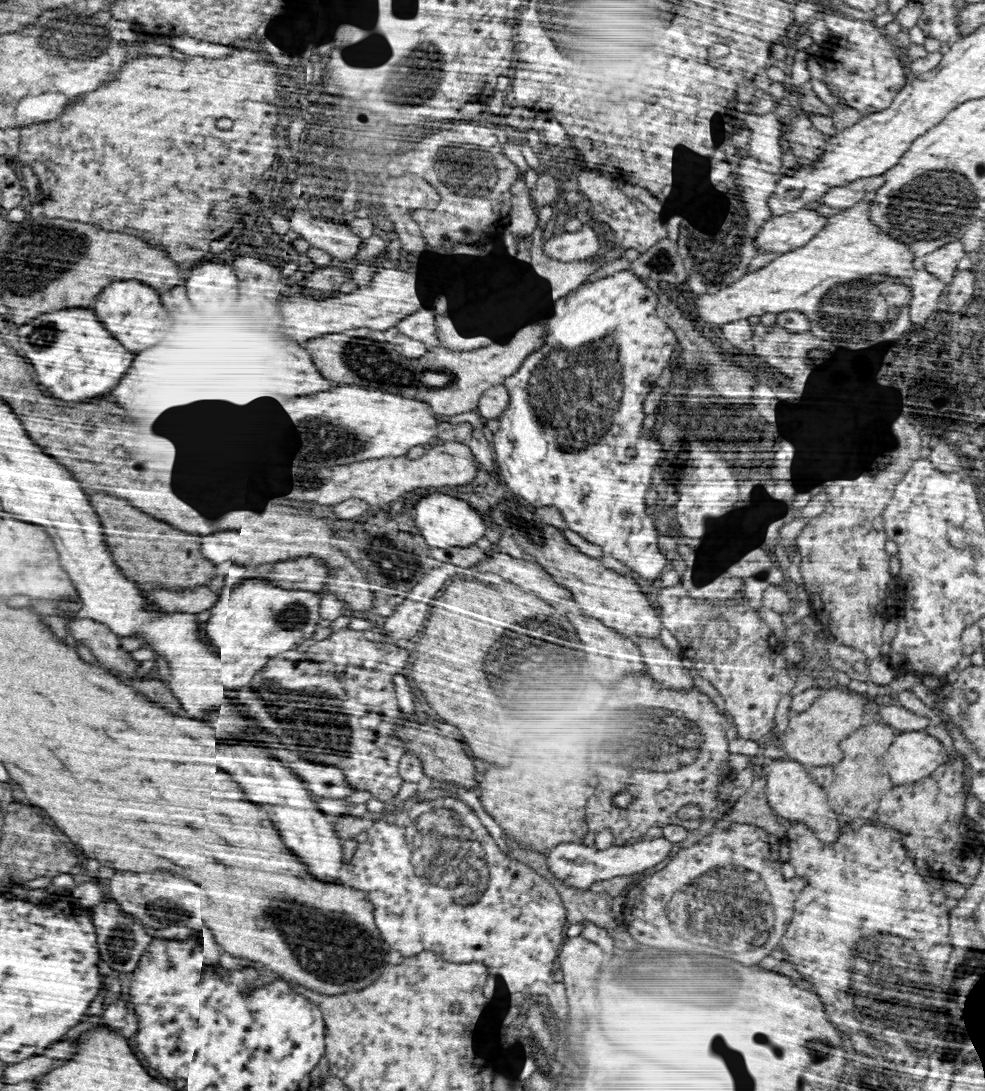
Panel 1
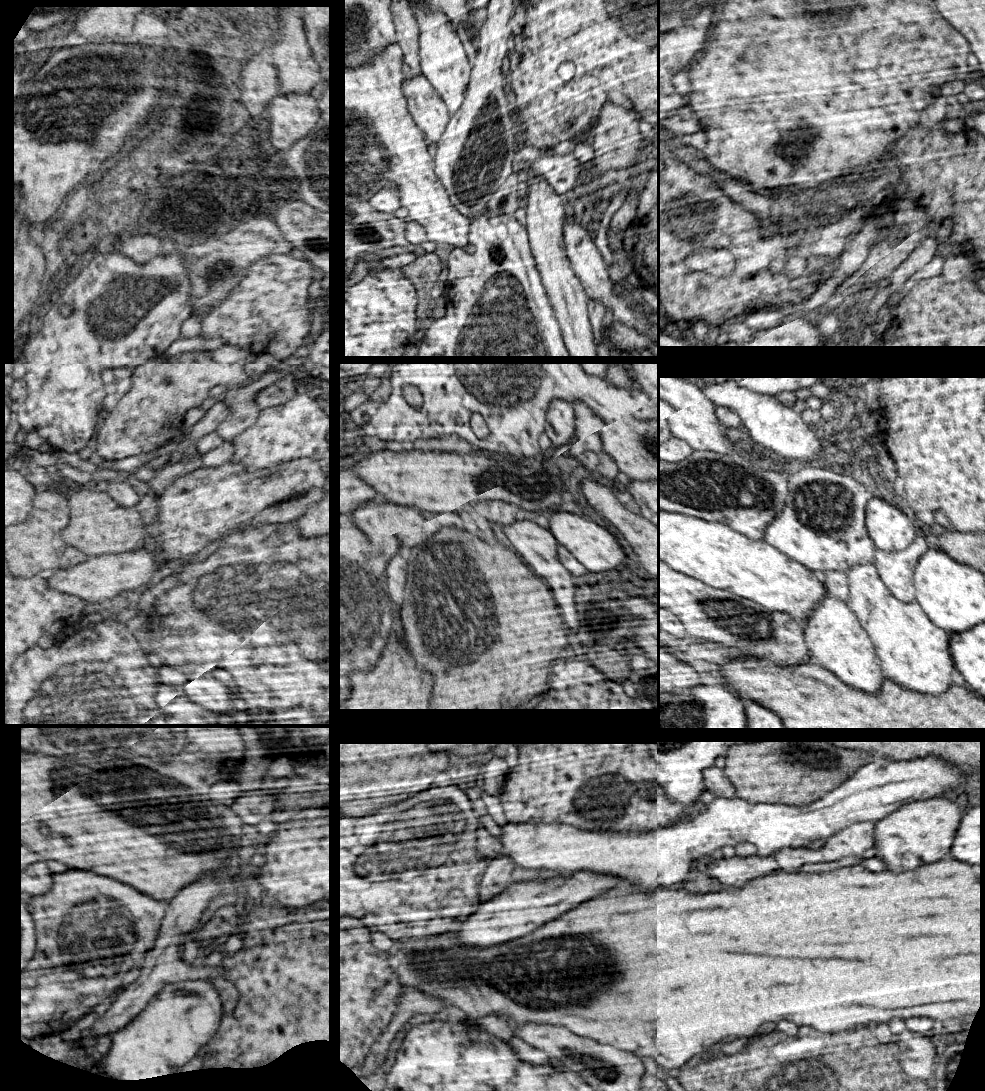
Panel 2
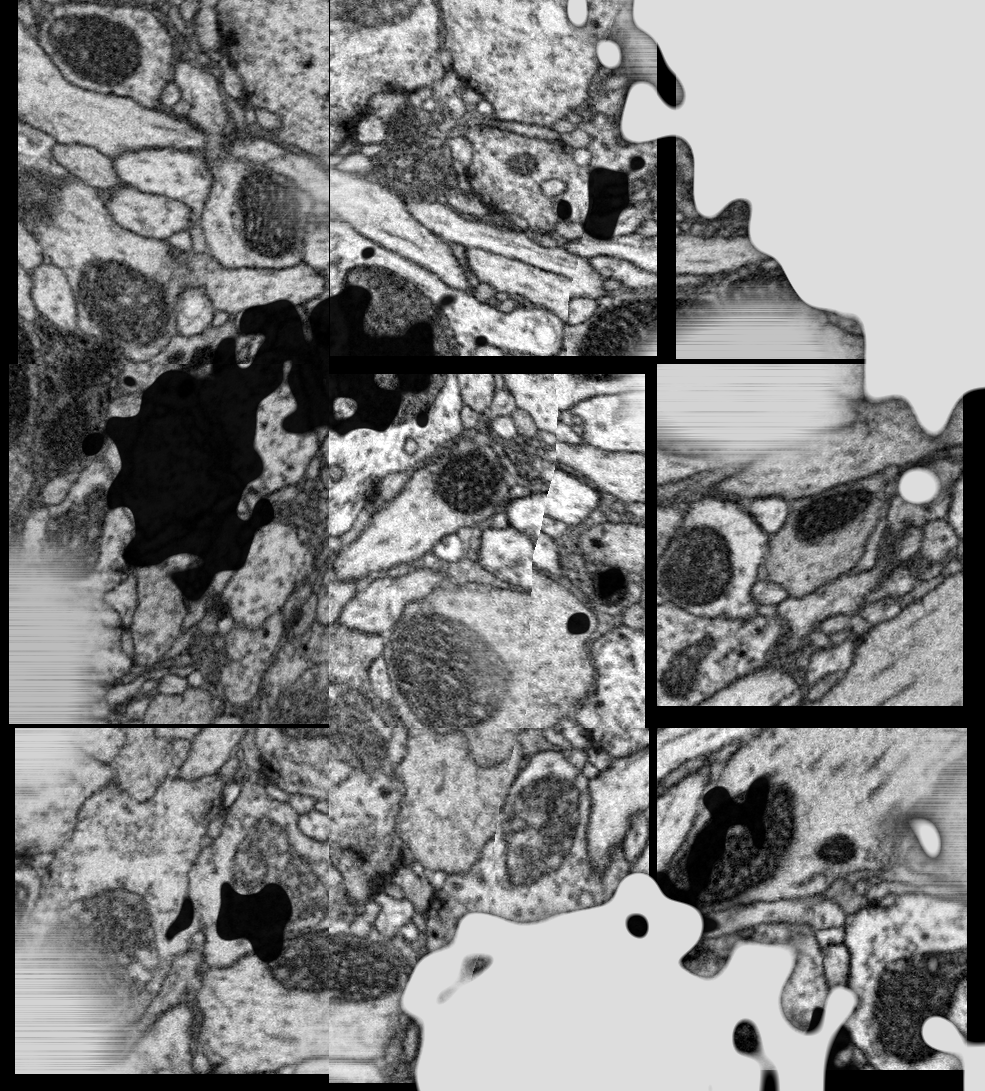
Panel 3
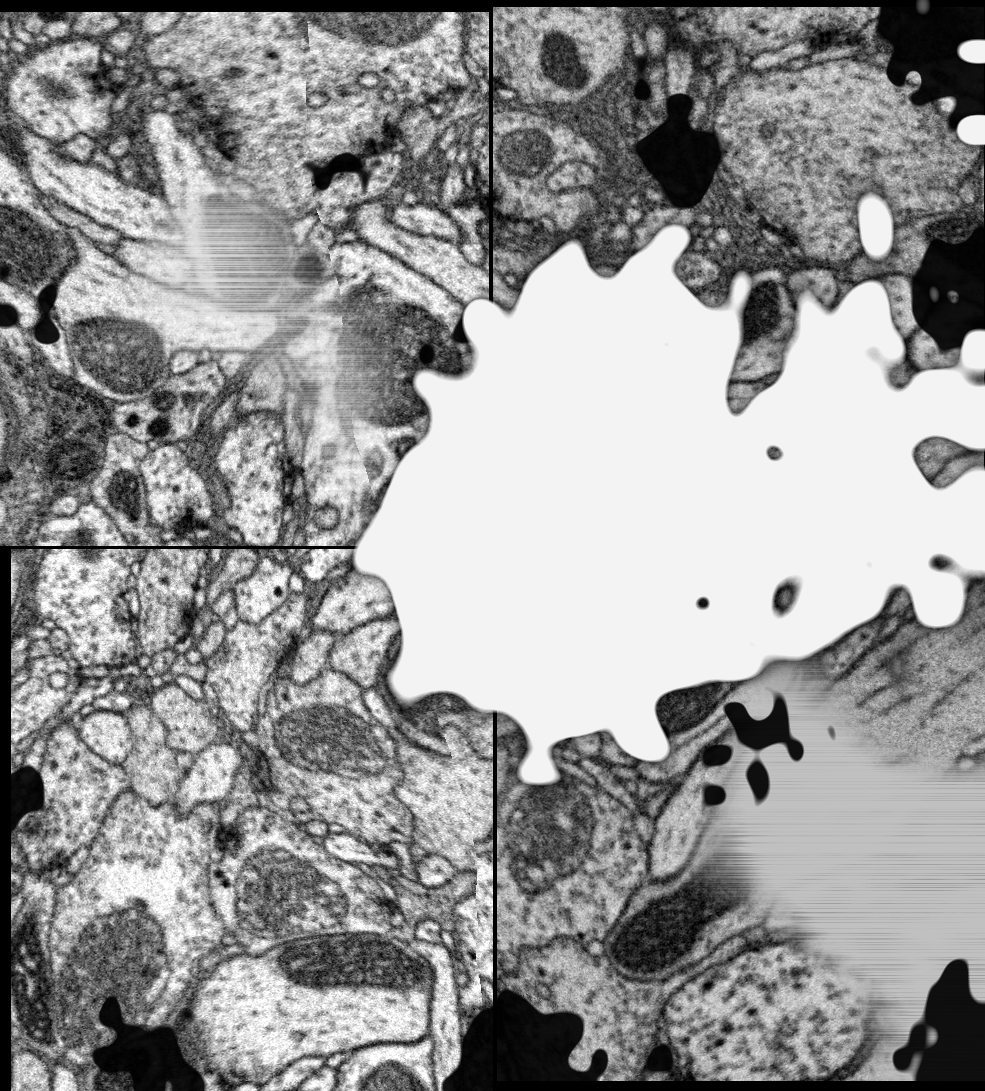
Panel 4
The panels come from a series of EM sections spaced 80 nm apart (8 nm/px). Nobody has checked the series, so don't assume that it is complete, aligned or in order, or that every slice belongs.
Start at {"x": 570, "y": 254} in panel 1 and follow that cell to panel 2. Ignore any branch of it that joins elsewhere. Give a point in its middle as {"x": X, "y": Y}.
{"x": 586, "y": 261}

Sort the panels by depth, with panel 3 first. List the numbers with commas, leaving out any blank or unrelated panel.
3, 2, 4, 1

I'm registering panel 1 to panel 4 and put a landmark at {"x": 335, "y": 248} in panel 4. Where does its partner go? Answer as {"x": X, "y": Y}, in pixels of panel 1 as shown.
{"x": 634, "y": 273}

